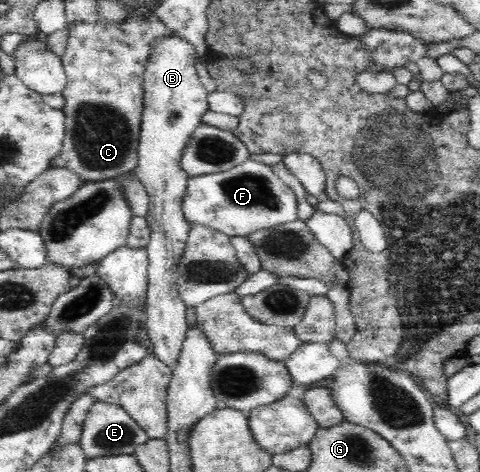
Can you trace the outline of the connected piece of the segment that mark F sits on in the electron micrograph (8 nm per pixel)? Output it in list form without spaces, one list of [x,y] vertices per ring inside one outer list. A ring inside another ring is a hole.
[[[250,159],[225,172],[189,177],[181,208],[190,226],[201,225],[230,237],[246,237],[296,221],[298,201],[296,192],[274,173],[272,166]]]

